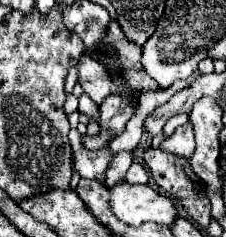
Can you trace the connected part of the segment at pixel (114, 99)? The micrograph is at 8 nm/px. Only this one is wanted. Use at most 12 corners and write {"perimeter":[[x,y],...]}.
{"perimeter":[[109,94],[99,106],[99,134],[83,136],[99,150],[125,130],[137,102]]}

